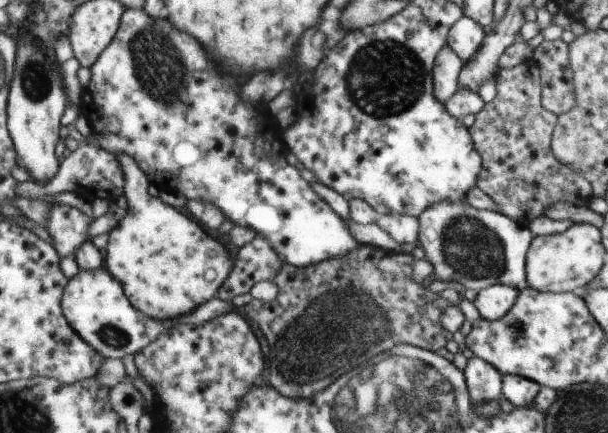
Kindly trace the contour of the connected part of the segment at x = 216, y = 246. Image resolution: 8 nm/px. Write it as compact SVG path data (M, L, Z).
M119 153L121 165L125 168L128 185L125 195L128 199L128 213L121 222L110 231L107 245L106 265L109 271L124 282L125 291L132 298L133 305L147 317L169 321L193 315L202 305L208 304L221 283L229 275L233 261L229 259L225 247L215 241L197 221L191 219L191 214L165 203L161 196L155 197L150 191L151 183L148 173L145 173L139 161L133 155Z

